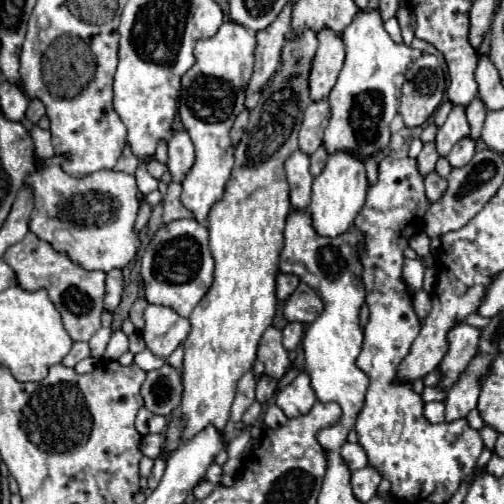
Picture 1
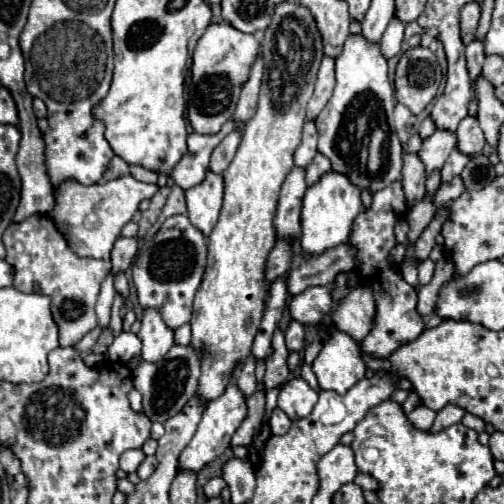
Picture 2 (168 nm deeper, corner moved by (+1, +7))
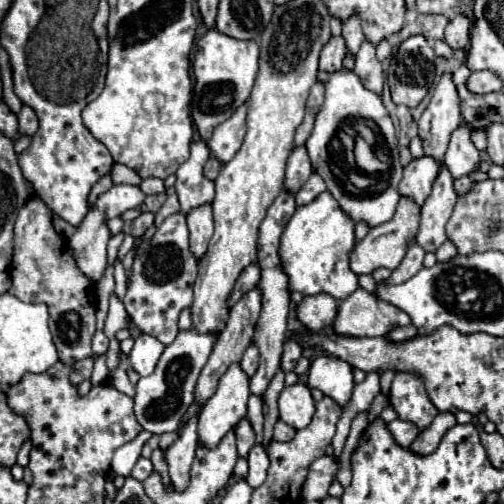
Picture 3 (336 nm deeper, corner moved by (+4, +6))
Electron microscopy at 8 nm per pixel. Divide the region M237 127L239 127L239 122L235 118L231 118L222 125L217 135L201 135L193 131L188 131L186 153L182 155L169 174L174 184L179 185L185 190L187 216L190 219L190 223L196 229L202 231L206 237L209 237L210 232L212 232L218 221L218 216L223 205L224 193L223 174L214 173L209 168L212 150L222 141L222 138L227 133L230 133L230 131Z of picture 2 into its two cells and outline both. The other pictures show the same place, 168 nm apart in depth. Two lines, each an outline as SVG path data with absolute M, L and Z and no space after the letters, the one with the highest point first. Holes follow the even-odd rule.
M231 118L222 125L217 135L201 135L188 131L186 153L182 155L169 174L174 184L185 190L202 183L209 168L212 150L227 133L237 127L239 127L239 122Z
M210 168L206 171L202 183L185 189L188 219L206 237L209 237L218 221L223 205L223 193L223 174L214 173Z

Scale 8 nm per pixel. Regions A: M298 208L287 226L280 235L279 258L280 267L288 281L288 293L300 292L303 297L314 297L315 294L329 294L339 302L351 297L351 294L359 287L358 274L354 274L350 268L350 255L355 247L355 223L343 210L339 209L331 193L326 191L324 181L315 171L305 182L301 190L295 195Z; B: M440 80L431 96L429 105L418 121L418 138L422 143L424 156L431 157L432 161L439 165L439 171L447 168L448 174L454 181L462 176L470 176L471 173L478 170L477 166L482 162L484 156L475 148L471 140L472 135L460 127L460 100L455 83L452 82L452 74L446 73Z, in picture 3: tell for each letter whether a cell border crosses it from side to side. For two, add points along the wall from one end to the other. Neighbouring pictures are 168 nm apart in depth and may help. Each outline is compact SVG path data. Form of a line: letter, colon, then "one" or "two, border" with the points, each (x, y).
A: two, border (325, 191), (309, 203), (298, 206)
B: two, border (459, 126), (450, 135), (448, 145), (444, 151), (444, 167)

